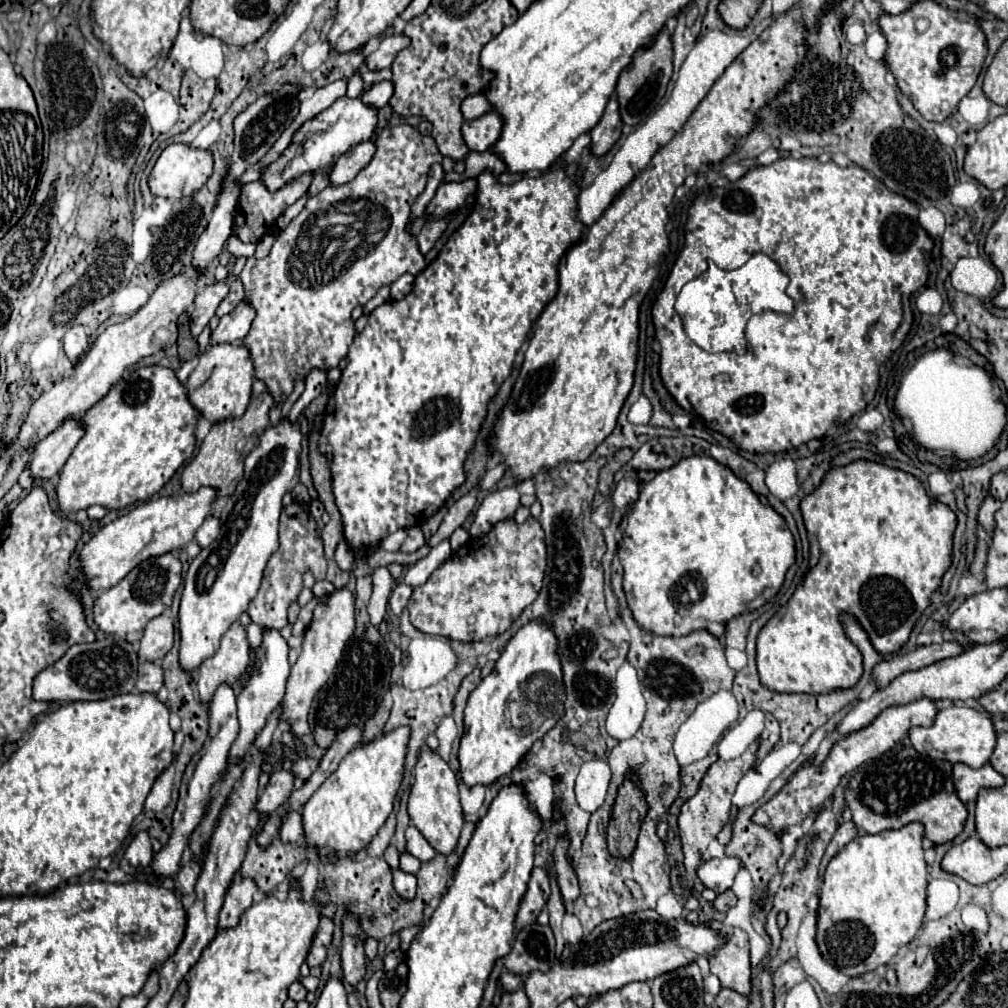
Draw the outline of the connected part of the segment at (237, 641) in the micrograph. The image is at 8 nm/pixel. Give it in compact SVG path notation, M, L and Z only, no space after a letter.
M234 621L230 629L222 635L218 651L212 657L204 659L194 673L200 701L210 701L220 683L234 685L234 681L246 671L248 663L250 645L246 631L240 621Z

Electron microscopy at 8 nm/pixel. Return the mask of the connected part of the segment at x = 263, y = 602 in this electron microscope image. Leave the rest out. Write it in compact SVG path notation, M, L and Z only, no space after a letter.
M292 503L282 511L280 519L280 549L270 557L262 585L258 589L258 595L252 599L248 607L248 615L252 617L254 623L260 627L274 627L282 629L288 623L288 605L298 597L302 589L302 575L306 569L312 569L316 579L326 579L326 559L324 559L324 549L322 549L322 539L316 535L314 543L314 533L316 533L316 521L308 513L308 509L300 503Z

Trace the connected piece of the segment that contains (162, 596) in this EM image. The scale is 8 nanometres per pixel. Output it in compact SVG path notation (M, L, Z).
M172 553L162 557L146 559L138 567L134 567L118 585L102 591L94 603L94 621L96 625L110 635L120 635L128 643L140 641L146 623L164 613L166 607L172 605L172 597L182 583L182 563Z

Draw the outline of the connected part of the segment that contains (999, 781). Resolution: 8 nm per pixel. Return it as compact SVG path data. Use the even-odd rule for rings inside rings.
M956 763L954 771L952 771L952 779L954 779L956 793L964 803L976 801L978 791L984 787L1002 787L1004 785L1004 777L990 763L986 763L980 769L972 769L964 763Z

